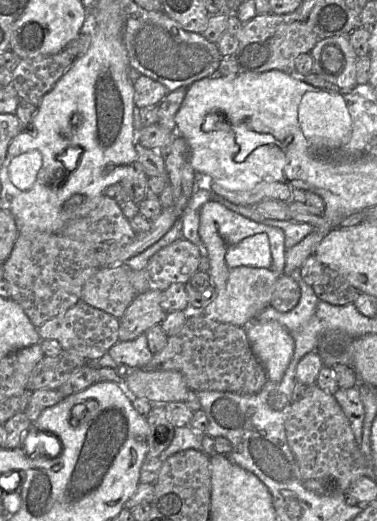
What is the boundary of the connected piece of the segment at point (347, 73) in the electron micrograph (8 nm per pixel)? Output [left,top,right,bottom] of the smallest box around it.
[310,35,358,90]

